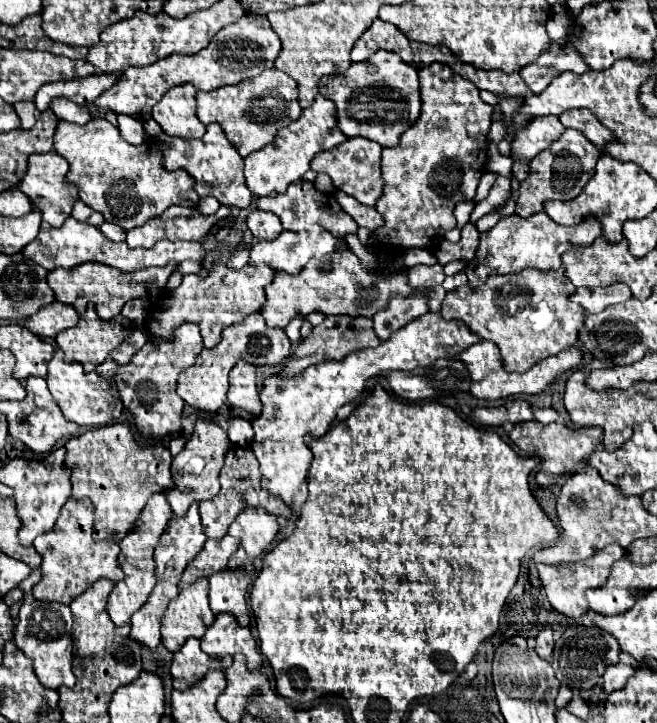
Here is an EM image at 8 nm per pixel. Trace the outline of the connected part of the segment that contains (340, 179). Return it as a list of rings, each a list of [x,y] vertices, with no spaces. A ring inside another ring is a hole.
[[[348,138],[342,146],[317,154],[310,163],[314,172],[326,172],[332,178],[332,184],[346,192],[348,196],[354,196],[360,204],[374,206],[380,192],[382,192],[382,178],[380,178],[380,152],[382,146],[366,140],[366,138]]]

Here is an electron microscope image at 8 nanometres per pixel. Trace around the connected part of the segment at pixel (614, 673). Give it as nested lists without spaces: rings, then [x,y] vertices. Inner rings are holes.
[[[610,666],[610,668],[606,670],[606,674],[602,676],[602,678],[604,678],[604,684],[602,684],[604,694],[612,692],[616,686],[622,686],[622,684],[628,680],[628,676],[630,676],[630,672],[626,672],[626,668],[620,668],[620,670],[618,670],[618,666]]]

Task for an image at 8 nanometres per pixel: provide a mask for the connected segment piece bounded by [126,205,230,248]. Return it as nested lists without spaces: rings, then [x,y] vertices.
[[[172,205],[162,216],[126,232],[126,244],[130,248],[150,248],[158,240],[202,240],[208,230],[230,216],[230,208],[220,206],[212,216],[202,216],[202,212],[192,207]]]

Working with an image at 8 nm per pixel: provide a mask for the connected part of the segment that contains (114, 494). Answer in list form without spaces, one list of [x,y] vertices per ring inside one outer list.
[[[118,422],[88,430],[66,442],[68,464],[72,468],[72,498],[90,498],[94,504],[96,538],[116,536],[122,540],[134,526],[140,510],[154,492],[172,488],[168,448],[158,446],[156,440],[136,436],[128,422]]]

